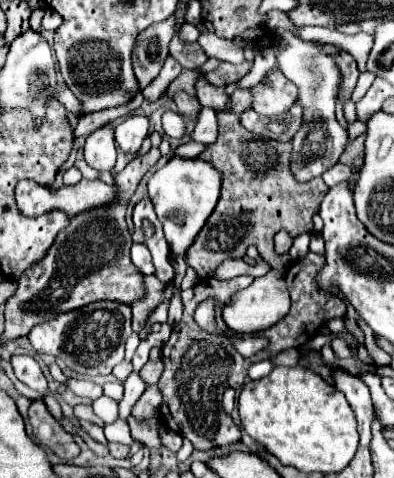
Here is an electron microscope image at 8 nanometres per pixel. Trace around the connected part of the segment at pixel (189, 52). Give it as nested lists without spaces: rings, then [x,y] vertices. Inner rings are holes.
[[[176,25],[176,27],[178,27],[178,31],[176,31],[169,45],[170,56],[176,59],[183,68],[198,69],[207,61],[208,56],[197,42],[183,42],[178,37],[180,25]]]

